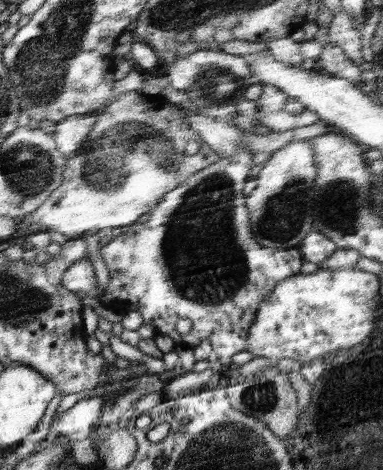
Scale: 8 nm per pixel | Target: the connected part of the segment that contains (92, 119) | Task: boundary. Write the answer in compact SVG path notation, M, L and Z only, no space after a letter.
M76 115L55 124L53 137L64 158L70 160L79 153L88 141L96 121L96 115Z

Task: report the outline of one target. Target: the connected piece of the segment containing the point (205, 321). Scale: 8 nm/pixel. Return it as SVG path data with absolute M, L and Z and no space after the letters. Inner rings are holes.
M239 151L228 158L220 158L216 166L200 170L200 174L194 174L188 182L184 182L184 186L172 190L172 194L168 194L168 198L164 198L156 210L152 209L147 217L134 224L133 230L113 237L108 244L101 246L100 254L110 271L110 283L106 288L98 287L93 265L87 255L84 260L68 268L63 275L63 286L80 297L92 296L94 301L106 308L123 313L134 310L140 312L146 325L158 329L159 335L172 338L176 346L194 349L203 340L209 340L212 351L216 352L221 364L229 369L232 356L246 350L248 330L255 322L260 304L277 285L298 275L304 262L298 248L265 247L254 237L251 211L244 206L247 198L244 192L240 192L244 182L249 179L252 157L250 151ZM180 318L192 321L192 330L188 335L179 334L175 328Z

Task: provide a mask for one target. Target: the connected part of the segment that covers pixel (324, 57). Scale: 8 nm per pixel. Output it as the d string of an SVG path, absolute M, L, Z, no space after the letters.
M328 42L323 53L320 53L319 57L316 58L316 69L324 74L334 75L336 78L344 78L359 84L362 75L359 63L354 63L349 57L346 57L340 46L330 43Z

